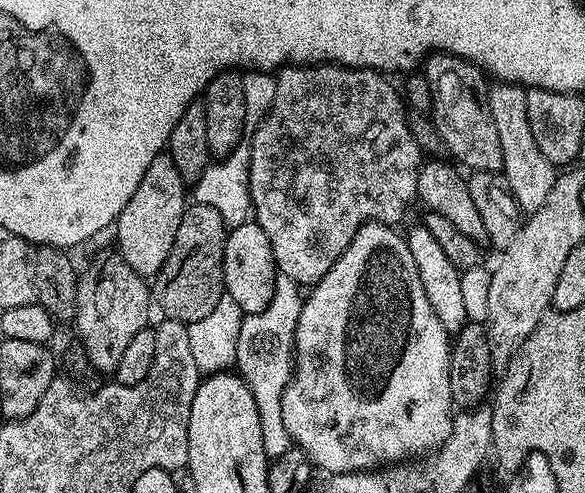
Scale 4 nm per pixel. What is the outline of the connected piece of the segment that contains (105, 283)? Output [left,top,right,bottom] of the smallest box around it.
[73,252,153,376]

